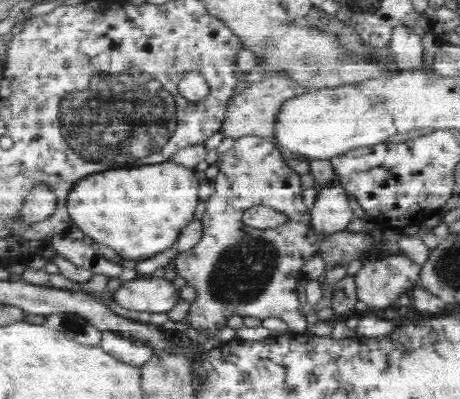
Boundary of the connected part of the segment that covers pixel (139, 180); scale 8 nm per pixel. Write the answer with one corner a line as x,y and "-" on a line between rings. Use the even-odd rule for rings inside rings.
172,161
151,166
136,166
136,169
106,171
102,175
89,175
78,182
68,196
67,209
70,217
86,235
99,244
112,247
120,256
136,260
153,258
176,247
180,231
194,220
198,203
199,182
194,171

